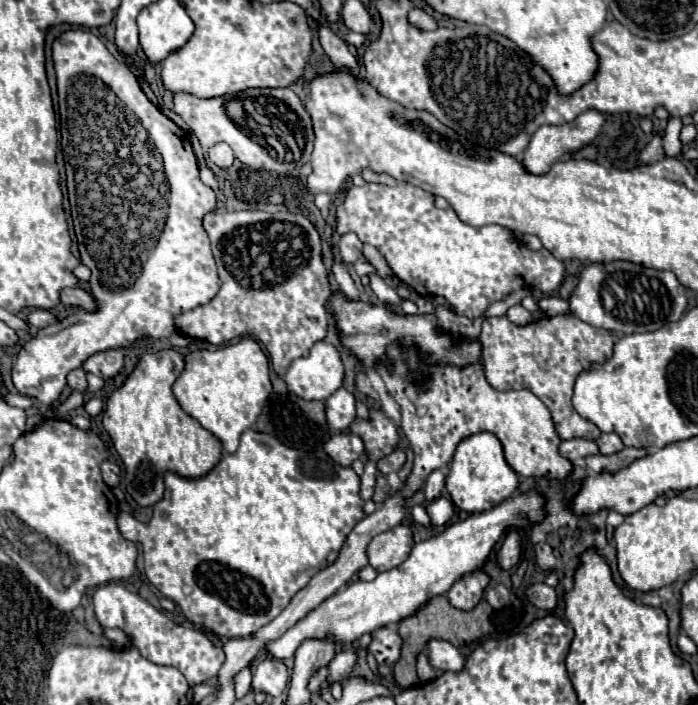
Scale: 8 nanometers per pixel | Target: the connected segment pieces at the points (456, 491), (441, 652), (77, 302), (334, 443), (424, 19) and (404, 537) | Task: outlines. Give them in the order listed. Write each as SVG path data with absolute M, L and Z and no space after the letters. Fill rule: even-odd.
M480 432L458 444L454 460L450 464L450 472L446 476L446 488L452 502L460 510L484 512L512 496L512 492L518 488L518 474L504 460L500 440L492 432Z
M428 640L426 642L428 662L438 670L460 670L464 666L464 656L450 642Z
M62 288L60 302L64 306L84 306L86 310L92 308L92 296L80 288Z
M336 432L326 444L326 454L340 466L350 466L364 452L364 442L354 432Z
M414 8L410 14L408 14L408 20L412 24L416 24L416 28L424 28L424 30L432 30L438 26L436 18L432 14L428 14L424 8Z
M394 526L378 536L374 536L366 548L370 566L376 572L384 572L402 564L412 550L412 532L408 526Z

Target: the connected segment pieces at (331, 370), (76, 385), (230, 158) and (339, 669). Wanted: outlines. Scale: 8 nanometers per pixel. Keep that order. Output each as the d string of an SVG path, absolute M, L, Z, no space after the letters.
M324 340L316 342L306 358L296 358L284 376L288 390L304 400L326 400L342 386L342 380L340 354Z
M76 368L68 374L68 384L72 390L84 390L86 388L86 372L82 368Z
M220 142L220 144L214 144L210 150L208 150L208 160L220 168L228 168L232 166L234 162L234 152L228 144Z
M348 648L348 650L342 650L338 652L332 662L326 666L328 668L328 682L334 684L334 682L342 682L348 678L348 674L352 672L352 668L356 666L358 662L358 650L356 648Z

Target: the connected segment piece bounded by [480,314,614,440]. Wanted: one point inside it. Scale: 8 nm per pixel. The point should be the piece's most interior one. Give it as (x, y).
(545, 356)

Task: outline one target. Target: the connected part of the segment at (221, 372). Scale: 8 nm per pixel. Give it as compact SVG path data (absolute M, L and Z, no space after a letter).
M242 338L240 342L214 352L196 350L184 360L184 372L174 384L176 400L180 400L180 406L222 442L226 452L234 452L242 432L254 426L272 392L270 366L262 346L254 338Z

